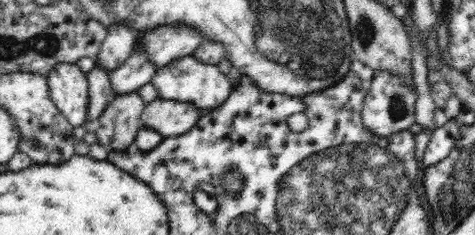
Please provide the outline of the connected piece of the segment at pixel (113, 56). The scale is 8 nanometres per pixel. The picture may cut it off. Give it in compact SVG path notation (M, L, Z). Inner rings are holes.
M115 24L106 29L107 35L97 56L97 63L112 73L130 58L137 37L135 30L126 24Z

